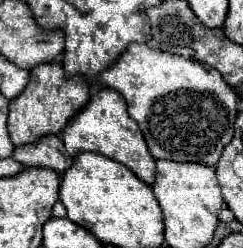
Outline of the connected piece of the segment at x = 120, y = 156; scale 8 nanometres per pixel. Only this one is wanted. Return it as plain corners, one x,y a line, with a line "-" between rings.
102,87
94,93
94,97
88,101
88,105
66,125
62,133
62,141
66,145
66,151
74,157
84,151
100,153
104,157
110,157
122,165
126,165
138,179
142,179
146,185
154,185
156,179
156,159
150,155
146,141
142,137
142,131
138,129
138,123
130,119
126,111
124,97
116,93
114,89

